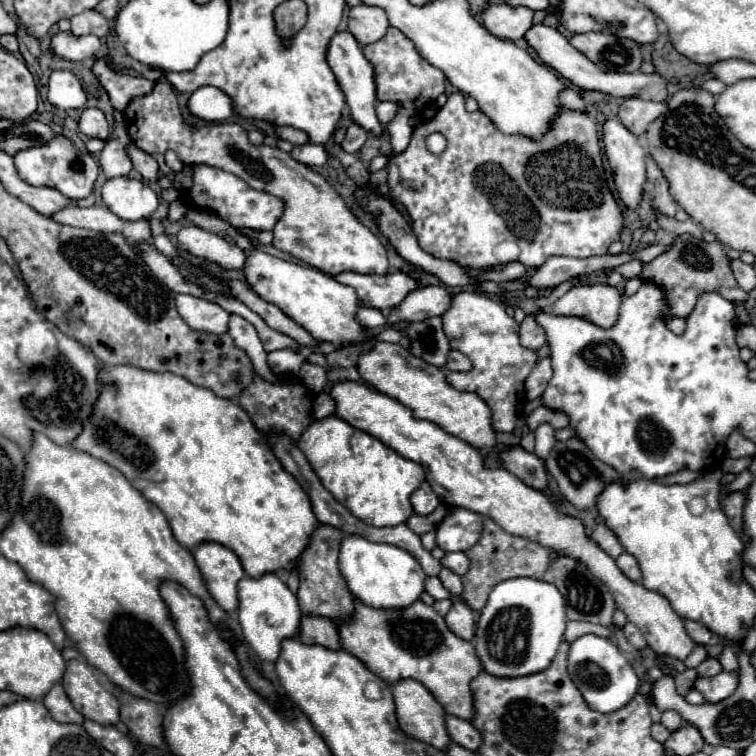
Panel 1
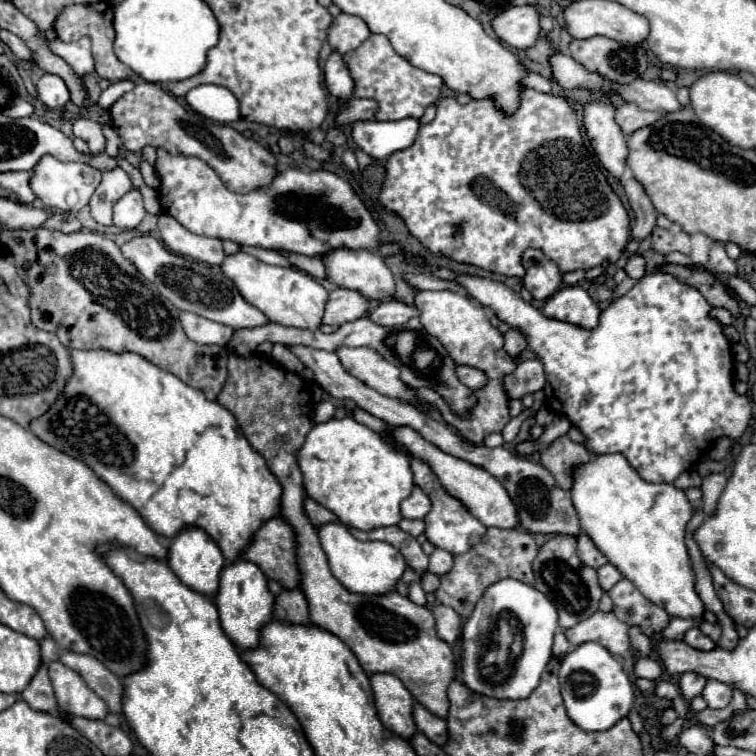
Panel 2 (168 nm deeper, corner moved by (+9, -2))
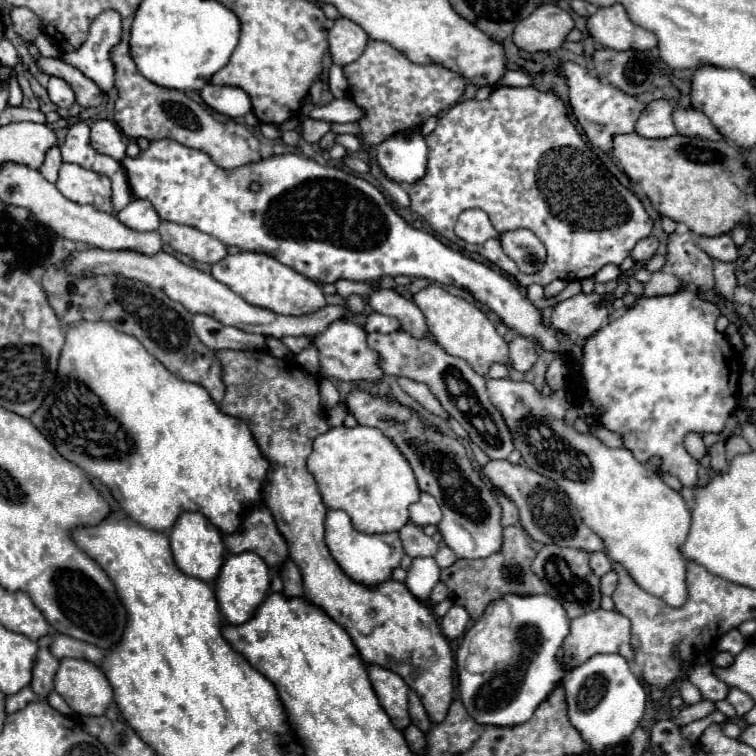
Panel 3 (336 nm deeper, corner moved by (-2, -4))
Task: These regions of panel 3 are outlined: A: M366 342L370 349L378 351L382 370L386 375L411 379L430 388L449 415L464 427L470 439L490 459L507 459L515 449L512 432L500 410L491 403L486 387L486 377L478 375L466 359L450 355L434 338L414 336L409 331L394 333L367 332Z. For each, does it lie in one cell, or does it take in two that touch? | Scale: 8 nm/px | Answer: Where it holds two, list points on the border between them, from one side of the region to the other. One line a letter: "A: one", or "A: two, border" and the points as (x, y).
A: one

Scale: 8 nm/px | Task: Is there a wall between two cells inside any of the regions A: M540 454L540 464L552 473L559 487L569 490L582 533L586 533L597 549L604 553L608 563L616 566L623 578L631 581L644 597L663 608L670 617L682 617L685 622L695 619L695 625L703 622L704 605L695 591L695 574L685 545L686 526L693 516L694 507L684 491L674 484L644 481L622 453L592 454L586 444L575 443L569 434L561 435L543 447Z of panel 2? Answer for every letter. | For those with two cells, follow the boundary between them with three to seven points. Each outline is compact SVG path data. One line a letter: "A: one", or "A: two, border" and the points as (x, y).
A: two, border (592, 454), (586, 462), (577, 464), (570, 471), (571, 483), (567, 489)

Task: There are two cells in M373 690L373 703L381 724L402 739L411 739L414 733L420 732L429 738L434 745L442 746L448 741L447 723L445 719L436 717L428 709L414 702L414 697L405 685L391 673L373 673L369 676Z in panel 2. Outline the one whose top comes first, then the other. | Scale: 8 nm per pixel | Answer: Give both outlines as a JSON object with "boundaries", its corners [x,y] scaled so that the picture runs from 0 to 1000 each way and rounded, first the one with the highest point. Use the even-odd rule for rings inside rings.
{"boundaries":[[[[493,890],[488,902],[504,958],[532,978],[544,978],[553,968],[545,946],[548,922],[517,890]]],[[[546,930],[545,946],[553,968],[560,970],[574,985],[585,987],[593,980],[589,951],[577,948],[556,930]]]]}

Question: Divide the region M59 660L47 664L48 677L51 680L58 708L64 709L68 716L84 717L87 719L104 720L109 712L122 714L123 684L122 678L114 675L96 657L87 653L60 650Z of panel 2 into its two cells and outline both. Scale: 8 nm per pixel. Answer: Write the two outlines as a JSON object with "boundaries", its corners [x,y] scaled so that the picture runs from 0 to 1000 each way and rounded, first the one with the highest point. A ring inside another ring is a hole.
{"boundaries":[[[[79,860],[78,873],[102,888],[112,899],[118,911],[128,917],[144,937],[144,942],[161,944],[163,905],[161,897],[151,893],[127,869],[115,864]]],[[[77,873],[62,878],[62,886],[77,937],[85,938],[90,947],[139,951],[144,943],[143,934],[118,911],[102,888]]]]}

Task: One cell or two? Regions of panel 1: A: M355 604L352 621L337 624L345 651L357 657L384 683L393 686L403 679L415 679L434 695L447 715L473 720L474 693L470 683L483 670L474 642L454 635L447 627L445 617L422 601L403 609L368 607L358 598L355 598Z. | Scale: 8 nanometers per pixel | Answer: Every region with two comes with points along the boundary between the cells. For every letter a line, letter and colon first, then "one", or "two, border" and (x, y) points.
A: one

